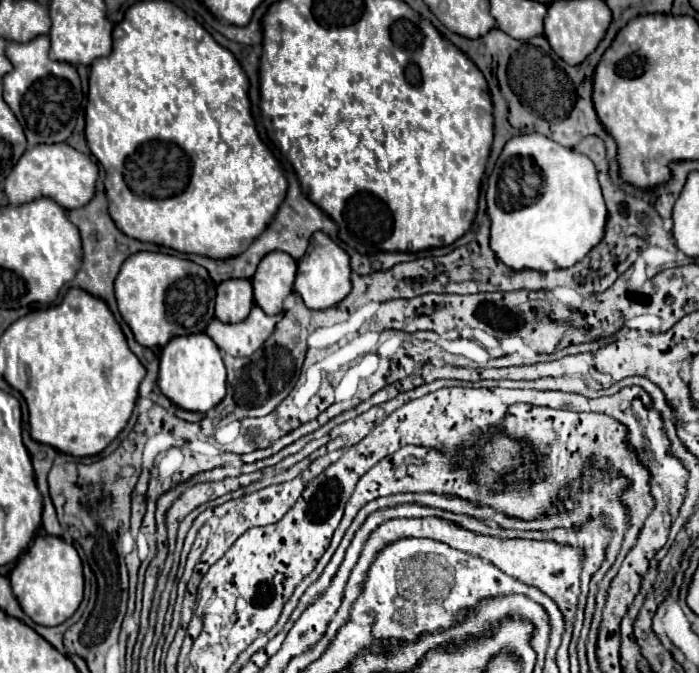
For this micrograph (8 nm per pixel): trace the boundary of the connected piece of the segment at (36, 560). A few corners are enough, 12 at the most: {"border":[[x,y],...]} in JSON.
{"border":[[38,535],[10,573],[22,611],[64,623],[84,597],[74,545]]}

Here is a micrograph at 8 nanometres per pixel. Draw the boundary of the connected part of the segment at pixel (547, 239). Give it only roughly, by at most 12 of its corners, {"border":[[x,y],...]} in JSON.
{"border":[[540,133],[488,179],[490,249],[548,273],[604,237],[596,167]]}

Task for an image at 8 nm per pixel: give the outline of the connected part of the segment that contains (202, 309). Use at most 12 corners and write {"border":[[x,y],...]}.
{"border":[[166,253],[130,255],[118,311],[144,347],[202,333],[216,283]]}

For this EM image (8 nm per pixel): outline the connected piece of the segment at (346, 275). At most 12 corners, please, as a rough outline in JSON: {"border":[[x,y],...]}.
{"border":[[312,235],[294,291],[308,309],[328,309],[350,293],[348,253]]}

